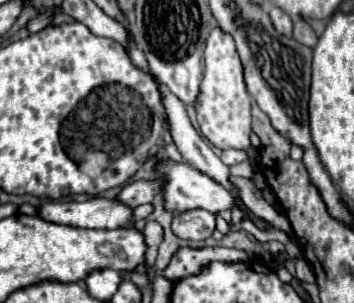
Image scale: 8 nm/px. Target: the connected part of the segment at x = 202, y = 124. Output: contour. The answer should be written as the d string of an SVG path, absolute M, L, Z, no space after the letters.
M219 26L207 38L205 48L205 78L201 82L197 120L203 136L217 148L241 148L247 150L251 146L251 96L247 94L243 64L239 52L235 50L235 40L231 34L221 30Z

